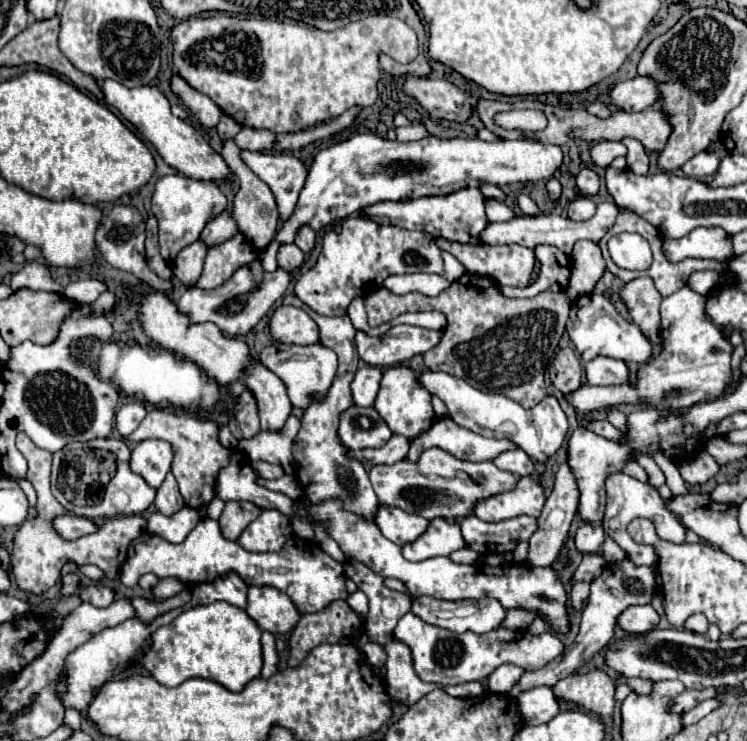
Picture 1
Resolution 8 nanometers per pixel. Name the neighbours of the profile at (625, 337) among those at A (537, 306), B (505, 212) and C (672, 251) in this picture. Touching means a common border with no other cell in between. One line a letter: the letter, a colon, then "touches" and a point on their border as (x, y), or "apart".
A: touches (568, 316)
B: apart
C: apart

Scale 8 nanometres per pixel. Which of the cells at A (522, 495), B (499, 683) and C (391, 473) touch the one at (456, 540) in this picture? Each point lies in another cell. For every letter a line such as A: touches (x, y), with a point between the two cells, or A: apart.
A: apart
B: apart
C: touches (444, 519)

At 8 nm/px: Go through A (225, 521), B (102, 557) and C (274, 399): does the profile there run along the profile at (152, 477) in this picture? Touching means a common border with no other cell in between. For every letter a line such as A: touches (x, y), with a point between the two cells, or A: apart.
A: apart
B: apart
C: apart

